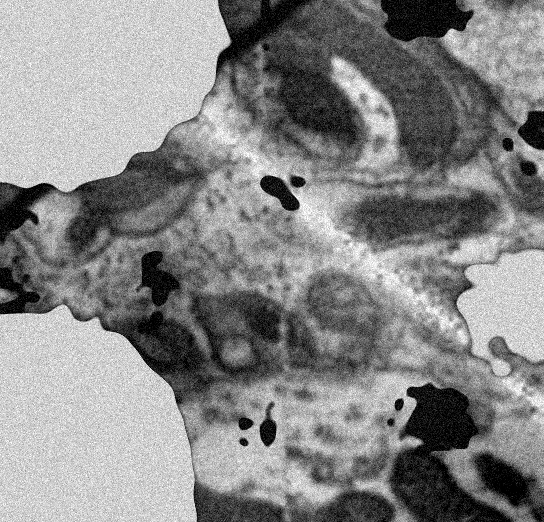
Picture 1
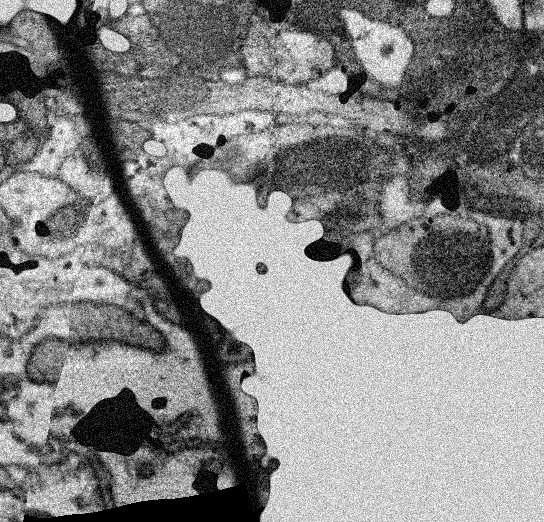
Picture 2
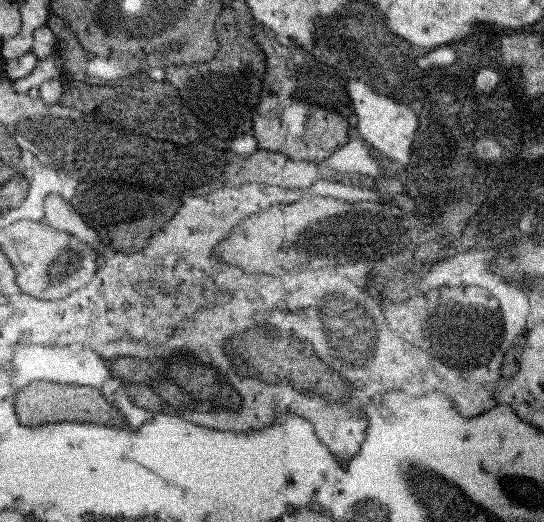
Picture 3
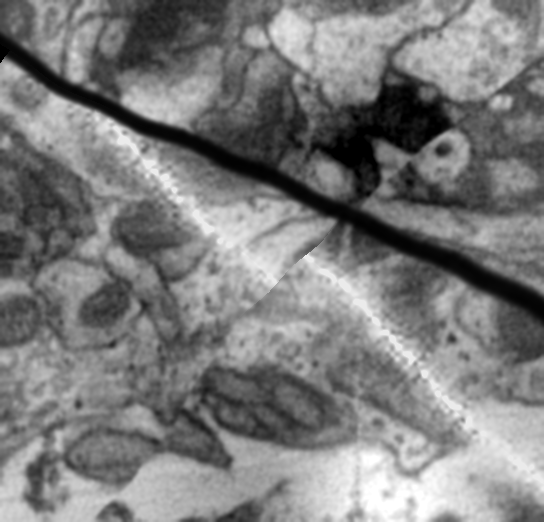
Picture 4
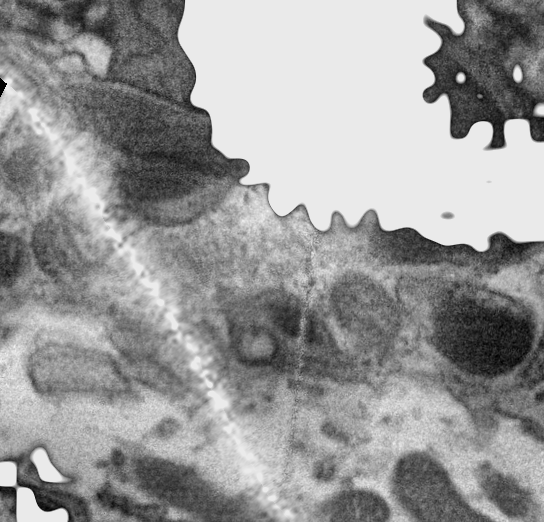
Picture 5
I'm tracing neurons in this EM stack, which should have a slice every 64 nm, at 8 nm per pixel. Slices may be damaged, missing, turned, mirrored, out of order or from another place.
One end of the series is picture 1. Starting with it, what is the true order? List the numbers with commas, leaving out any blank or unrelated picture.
1, 5, 3, 2, 4

